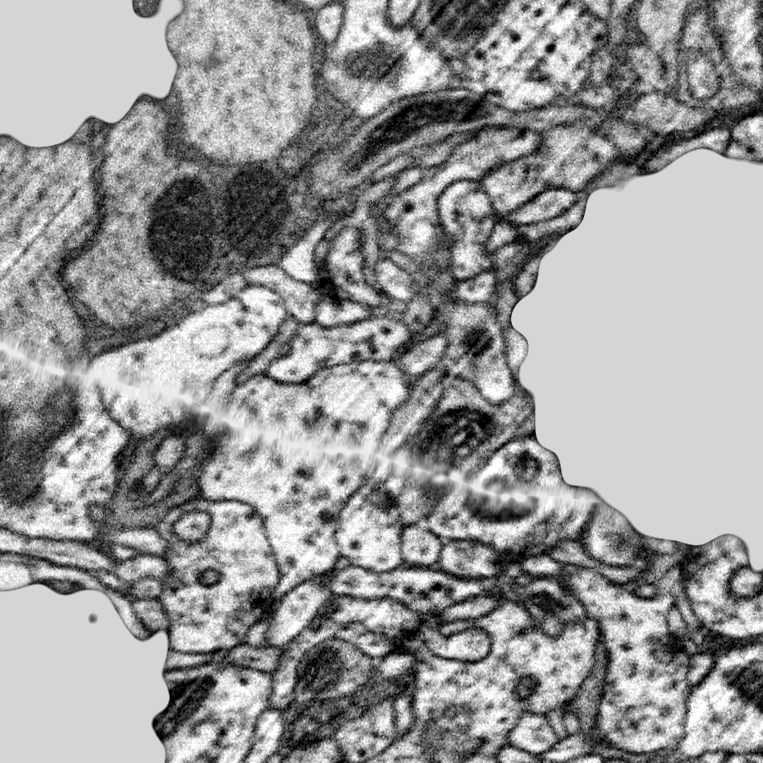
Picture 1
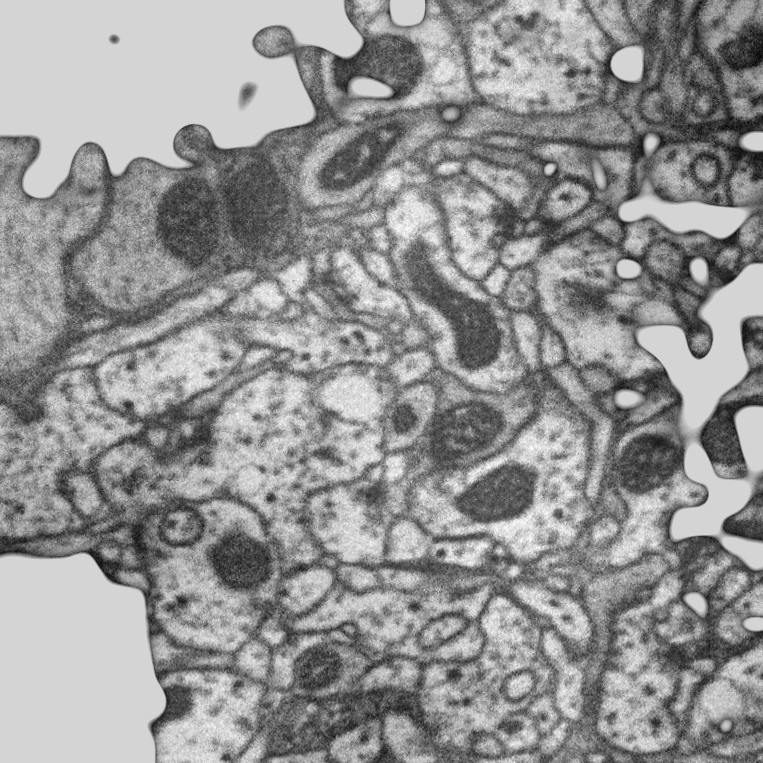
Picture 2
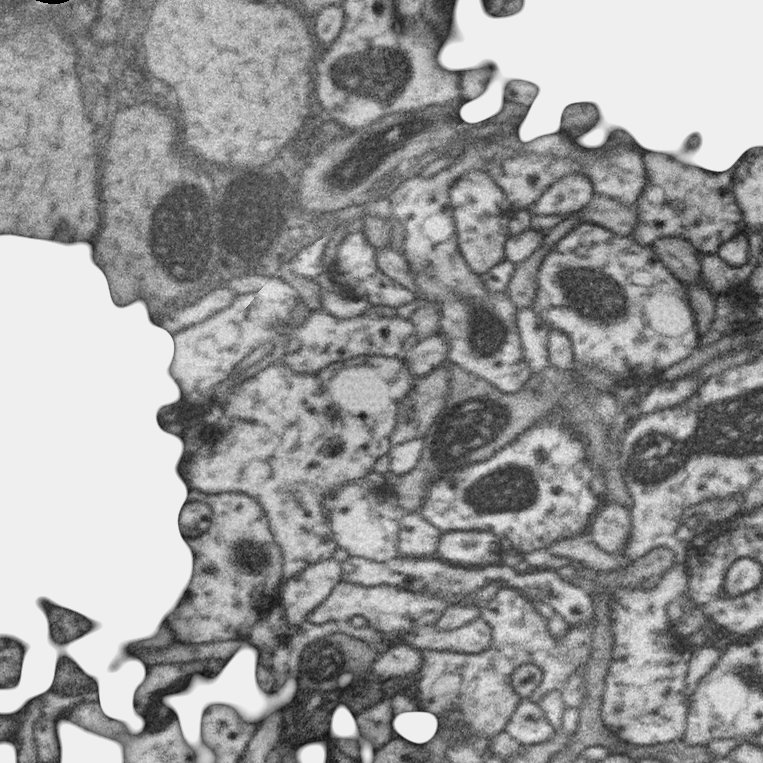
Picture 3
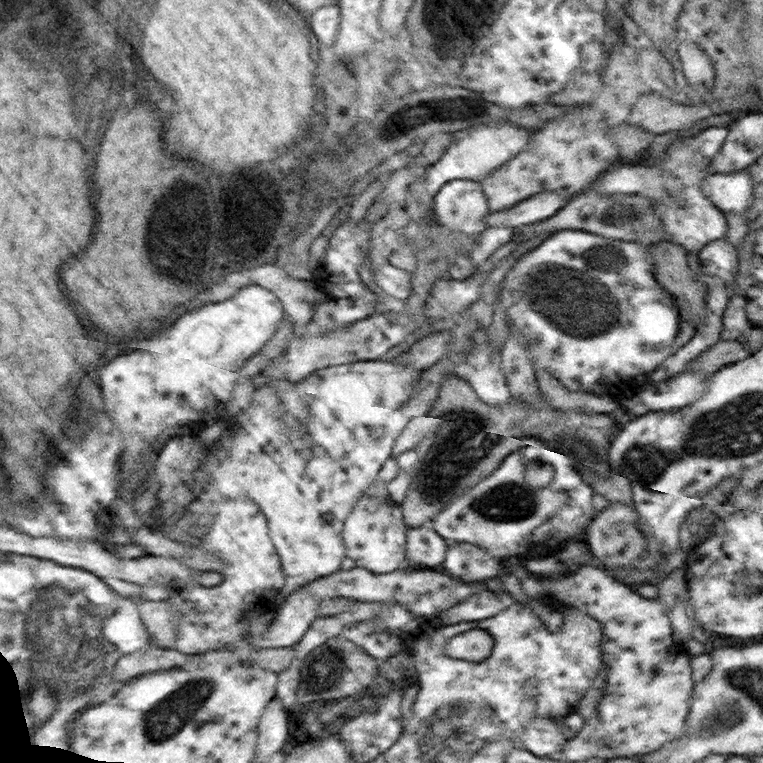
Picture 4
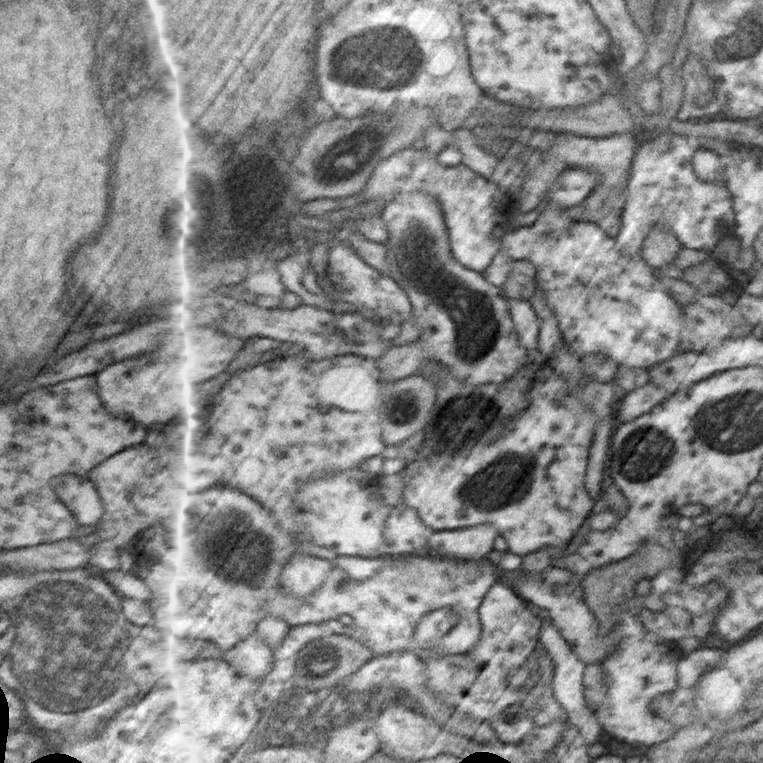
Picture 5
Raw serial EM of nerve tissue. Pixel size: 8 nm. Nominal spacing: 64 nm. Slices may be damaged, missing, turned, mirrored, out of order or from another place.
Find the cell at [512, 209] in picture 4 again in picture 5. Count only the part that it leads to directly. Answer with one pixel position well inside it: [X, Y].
[576, 183]

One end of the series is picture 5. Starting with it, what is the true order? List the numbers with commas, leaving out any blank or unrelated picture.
5, 2, 3, 1, 4

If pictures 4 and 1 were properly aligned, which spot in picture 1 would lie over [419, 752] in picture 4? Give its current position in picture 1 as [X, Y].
[415, 751]

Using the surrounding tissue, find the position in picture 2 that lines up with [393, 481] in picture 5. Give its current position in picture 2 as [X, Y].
[394, 490]

